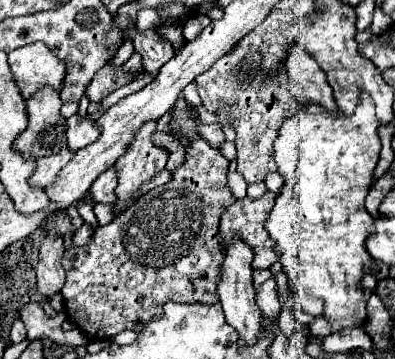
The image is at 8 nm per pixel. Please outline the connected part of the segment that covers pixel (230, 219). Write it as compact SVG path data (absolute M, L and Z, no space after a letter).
M267 191L259 199L243 197L237 199L231 207L225 209L221 219L221 237L223 245L237 235L241 241L245 241L253 253L253 269L269 269L277 261L275 253L275 241L269 237L265 229L265 221L269 217L269 211L273 207L273 193Z

